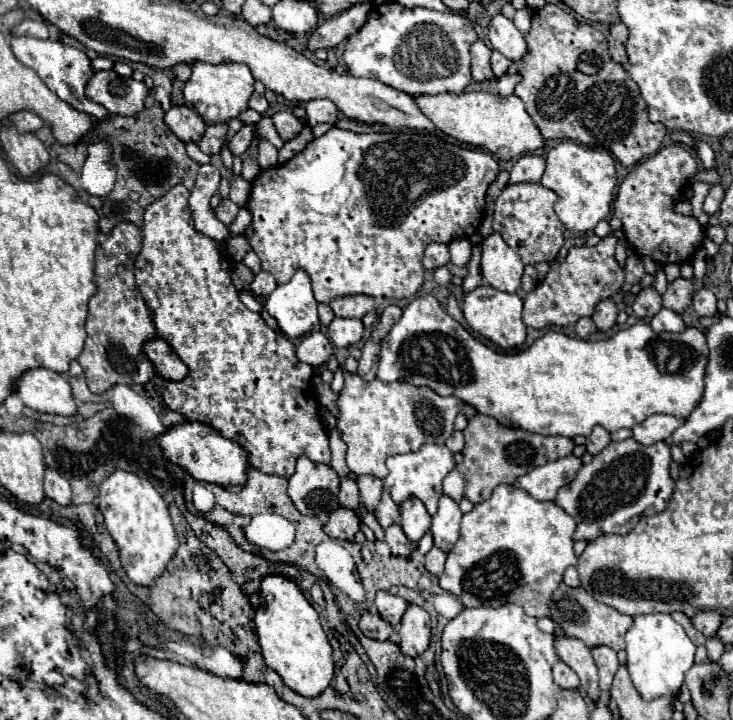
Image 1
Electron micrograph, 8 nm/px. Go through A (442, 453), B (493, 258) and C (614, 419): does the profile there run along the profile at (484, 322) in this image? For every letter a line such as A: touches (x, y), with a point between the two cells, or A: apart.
A: apart
B: touches (500, 289)
C: touches (508, 351)

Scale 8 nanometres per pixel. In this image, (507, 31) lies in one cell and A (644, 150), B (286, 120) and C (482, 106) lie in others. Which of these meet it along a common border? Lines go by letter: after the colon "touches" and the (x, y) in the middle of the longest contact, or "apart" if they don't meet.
A: touches (525, 50)
B: apart
C: apart

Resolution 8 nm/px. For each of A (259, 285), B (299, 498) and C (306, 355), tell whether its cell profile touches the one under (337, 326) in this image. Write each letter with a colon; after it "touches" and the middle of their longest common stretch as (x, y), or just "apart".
A: apart
B: apart
C: touches (329, 338)

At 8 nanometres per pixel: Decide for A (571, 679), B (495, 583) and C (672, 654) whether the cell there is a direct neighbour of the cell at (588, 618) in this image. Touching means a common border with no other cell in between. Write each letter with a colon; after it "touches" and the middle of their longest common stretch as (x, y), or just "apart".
A: apart
B: touches (551, 598)
C: touches (627, 631)

